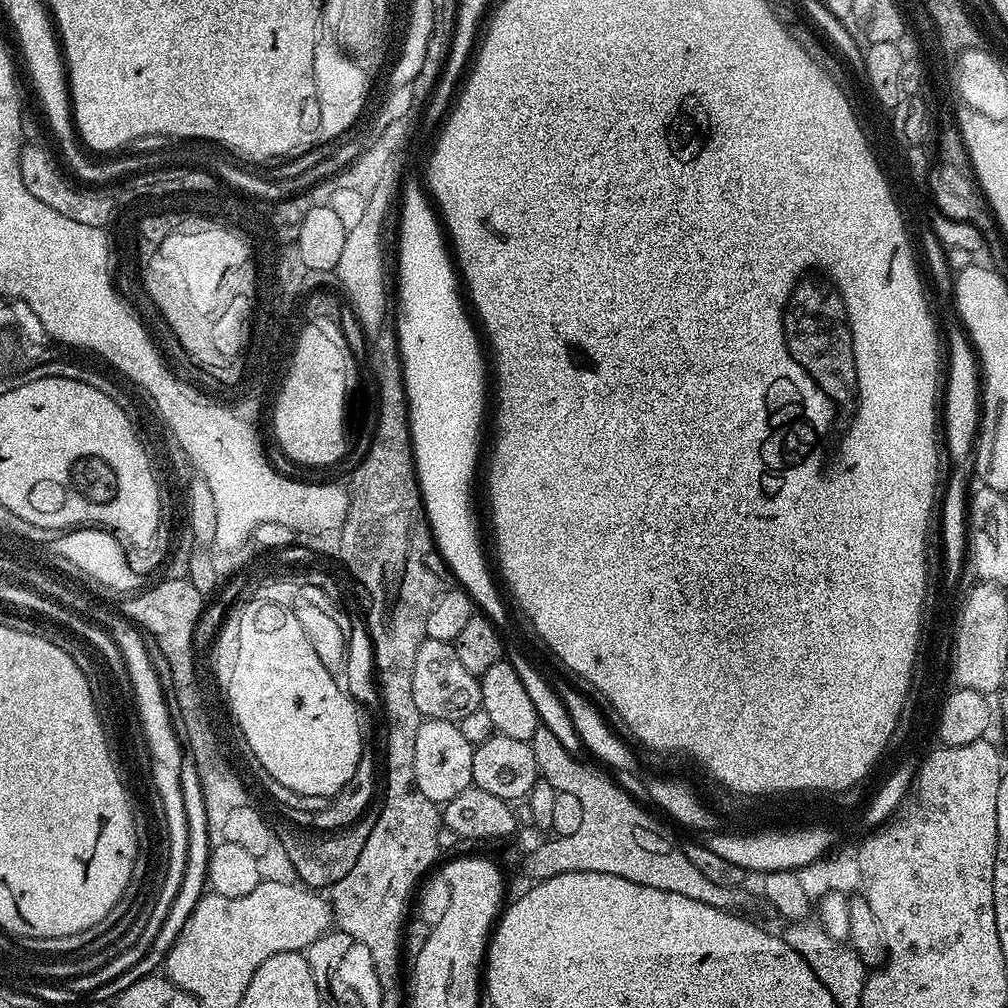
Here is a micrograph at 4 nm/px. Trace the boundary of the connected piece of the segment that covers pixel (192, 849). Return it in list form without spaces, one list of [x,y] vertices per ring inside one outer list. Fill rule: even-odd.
[[[188,766],[184,767],[182,770],[182,806],[186,806],[188,857],[186,858],[186,870],[184,871],[182,882],[180,883],[180,889],[178,890],[177,896],[174,898],[174,902],[170,906],[166,922],[162,922],[161,930],[158,931],[158,938],[154,938],[150,950],[139,962],[134,966],[130,966],[130,970],[118,974],[118,978],[106,982],[101,988],[90,993],[90,1000],[93,1000],[96,1004],[104,1004],[107,1000],[115,1001],[122,994],[122,990],[126,990],[129,986],[134,986],[134,982],[142,982],[142,978],[159,973],[162,965],[168,959],[168,952],[174,946],[174,942],[178,938],[182,926],[186,926],[186,918],[190,918],[194,906],[198,903],[200,897],[205,895],[206,881],[208,879],[208,857],[210,853],[206,807],[202,800],[202,787],[198,774]]]

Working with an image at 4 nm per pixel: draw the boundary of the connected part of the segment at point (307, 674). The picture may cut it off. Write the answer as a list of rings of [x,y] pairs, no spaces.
[[[245,603],[243,607],[244,625],[240,631],[240,660],[236,660],[236,676],[226,678],[229,692],[227,695],[230,697],[230,707],[232,715],[236,718],[236,724],[242,730],[250,750],[256,755],[256,763],[267,775],[278,778],[282,786],[290,786],[290,790],[298,794],[335,797],[336,793],[341,792],[350,782],[350,778],[354,778],[358,770],[358,762],[366,749],[364,736],[360,733],[360,712],[356,709],[355,699],[351,695],[340,696],[340,692],[332,688],[332,680],[324,676],[324,668],[320,668],[320,660],[316,660],[316,657],[312,655],[312,648],[308,648],[308,640],[304,639],[304,632],[300,632],[300,624],[296,624],[296,620],[284,620],[284,618],[290,618],[289,611],[278,612],[278,616],[274,618],[274,612],[268,612],[267,606],[250,606]]]

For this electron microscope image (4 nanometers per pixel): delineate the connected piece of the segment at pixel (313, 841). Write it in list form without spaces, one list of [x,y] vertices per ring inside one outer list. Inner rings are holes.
[[[368,810],[356,821],[343,830],[333,831],[331,834],[316,834],[320,836],[303,836],[296,828],[279,829],[278,844],[284,847],[283,859],[290,866],[294,866],[296,880],[301,885],[312,890],[328,890],[337,884],[358,862],[358,854],[362,854],[362,846],[366,846],[366,838],[370,838],[370,830],[374,830],[374,822],[378,822],[378,811]]]

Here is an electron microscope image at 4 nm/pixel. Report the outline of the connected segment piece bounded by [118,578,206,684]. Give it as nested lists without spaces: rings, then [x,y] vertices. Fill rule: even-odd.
[[[164,578],[161,581],[161,584],[156,584],[153,588],[145,587],[121,599],[124,601],[118,605],[118,611],[125,619],[147,633],[154,648],[156,643],[162,664],[172,664],[172,676],[176,676],[176,684],[188,684],[188,680],[192,680],[191,655],[197,651],[192,643],[196,640],[196,627],[199,626],[200,615],[204,612],[206,596],[196,590],[188,578]]]

